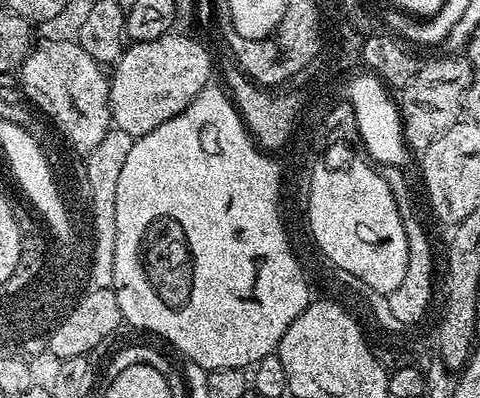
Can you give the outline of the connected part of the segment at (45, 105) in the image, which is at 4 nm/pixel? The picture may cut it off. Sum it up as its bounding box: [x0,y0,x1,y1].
[16,39,112,153]

